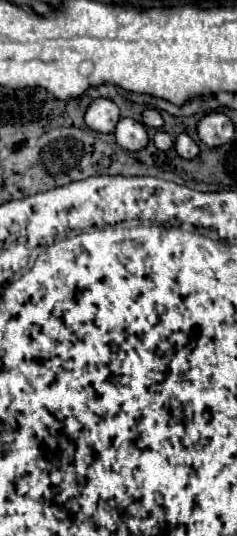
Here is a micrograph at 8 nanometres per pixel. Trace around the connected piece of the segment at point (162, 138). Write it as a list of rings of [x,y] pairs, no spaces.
[[[158,130],[158,132],[156,132],[156,136],[154,136],[154,144],[156,144],[156,148],[158,148],[158,150],[166,152],[166,150],[170,150],[170,148],[174,146],[174,140],[170,138],[170,134],[166,134],[166,132]]]

